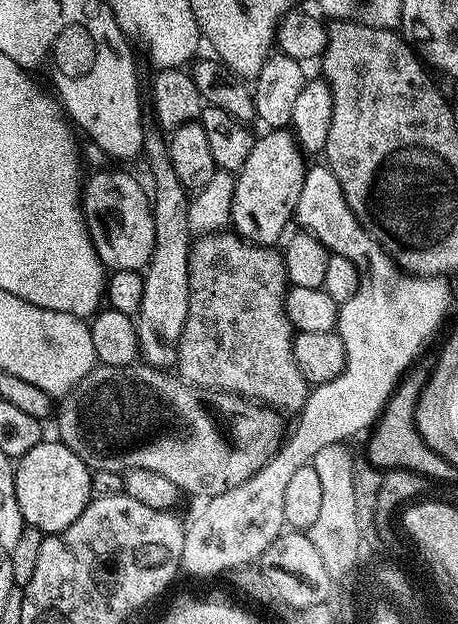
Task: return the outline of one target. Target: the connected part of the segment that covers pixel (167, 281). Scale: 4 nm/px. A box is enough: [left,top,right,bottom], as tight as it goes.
[135,133,193,370]

